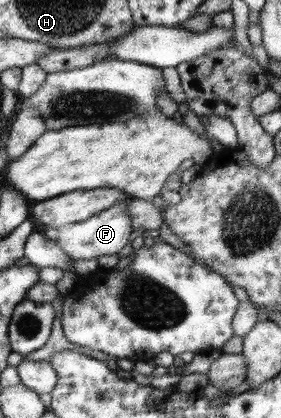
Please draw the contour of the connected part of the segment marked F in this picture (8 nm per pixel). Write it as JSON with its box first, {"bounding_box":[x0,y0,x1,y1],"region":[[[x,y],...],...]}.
{"bounding_box":[43,196,135,259],"region":[[[127,196],[119,200],[108,210],[95,214],[93,217],[79,223],[73,223],[61,229],[43,229],[45,235],[55,240],[59,249],[73,259],[97,259],[105,255],[116,255],[122,251],[129,241],[133,230],[132,219],[128,212],[128,205],[135,197]]]}

